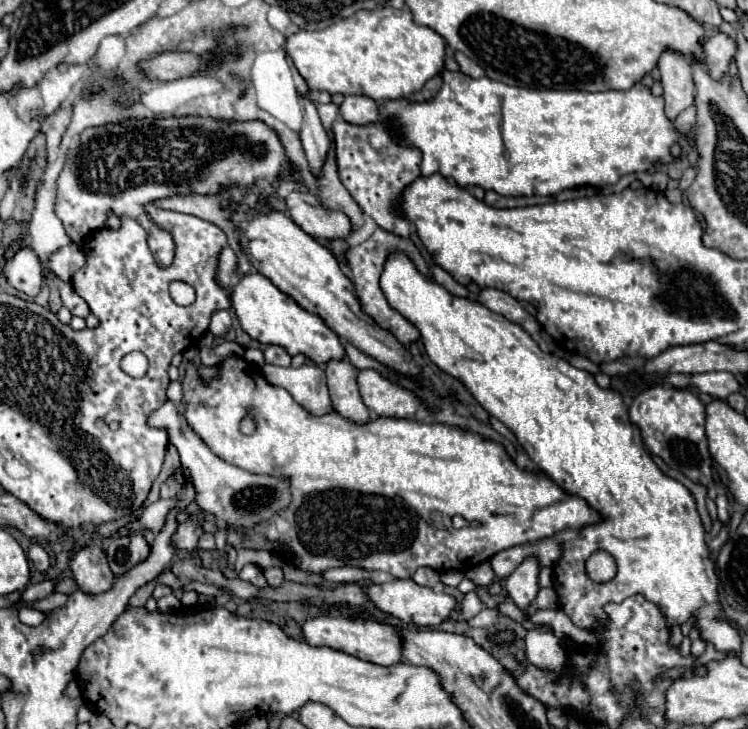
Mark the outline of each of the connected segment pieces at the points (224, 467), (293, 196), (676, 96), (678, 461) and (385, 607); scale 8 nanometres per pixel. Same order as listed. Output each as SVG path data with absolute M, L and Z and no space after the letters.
M165 402L161 408L151 412L147 416L147 424L153 428L165 428L169 434L169 444L173 444L179 452L181 466L191 470L193 476L193 486L195 486L195 504L211 514L215 514L221 522L215 540L219 550L227 550L227 536L225 536L225 526L233 526L235 530L251 530L253 524L259 520L271 518L275 512L283 510L289 506L291 492L289 492L289 482L285 478L275 478L275 476L261 476L261 474L249 474L233 464L227 464L219 456L213 456L205 442L189 428L185 428L183 416L177 412L173 402Z
M295 190L285 198L291 220L313 238L347 238L351 234L349 218L341 212L327 210L311 192Z
M665 48L659 56L657 66L661 72L665 114L669 118L677 118L679 112L685 110L687 106L691 106L693 98L695 98L691 64L683 54Z
M651 386L635 396L629 408L629 418L641 430L643 442L651 454L659 456L667 466L677 468L697 484L707 488L713 484L711 454L707 450L705 438L705 406L693 392L667 386Z
M397 580L391 584L371 584L365 586L365 592L369 598L377 604L377 608L385 614L391 614L399 618L405 624L415 624L415 626L437 626L445 620L449 620L457 608L457 598L451 594L439 596L431 588L423 588L415 584L413 580Z

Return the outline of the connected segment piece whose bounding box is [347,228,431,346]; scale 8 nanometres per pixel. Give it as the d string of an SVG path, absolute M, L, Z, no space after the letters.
M377 228L369 240L365 240L363 244L351 248L351 250L347 252L347 262L349 262L349 268L351 268L351 272L353 272L353 284L355 284L357 298L359 298L359 304L361 304L363 312L365 312L367 316L371 316L381 328L389 330L401 344L407 346L407 344L419 340L419 330L417 330L411 322L407 322L397 310L393 310L393 308L387 304L387 300L385 300L385 296L383 296L383 292L381 292L381 288L379 288L379 276L381 276L381 272L383 272L385 258L387 258L387 254L391 254L391 252L395 252L395 250L407 252L407 254L413 258L417 270L423 272L425 276L431 276L431 274L429 274L429 268L427 268L427 264L425 264L425 260L421 258L421 254L419 254L419 250L413 246L413 242L411 242L409 238L393 236L393 232L385 232L383 228Z

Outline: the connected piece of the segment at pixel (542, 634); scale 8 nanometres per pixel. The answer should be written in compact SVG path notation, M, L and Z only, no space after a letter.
M535 626L527 630L525 636L527 644L527 660L539 668L549 668L561 674L565 670L567 654L565 654L565 644L561 638L551 634L545 626Z

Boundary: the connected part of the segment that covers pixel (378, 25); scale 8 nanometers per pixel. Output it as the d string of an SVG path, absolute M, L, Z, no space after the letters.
M375 8L369 12L355 12L353 16L339 20L323 30L299 30L285 40L285 52L291 56L295 68L305 78L309 90L313 92L329 92L329 94L353 94L353 96L369 96L373 100L397 100L407 98L409 94L423 88L427 80L443 72L445 58L445 40L427 26L419 26L413 22L413 14L403 8Z

